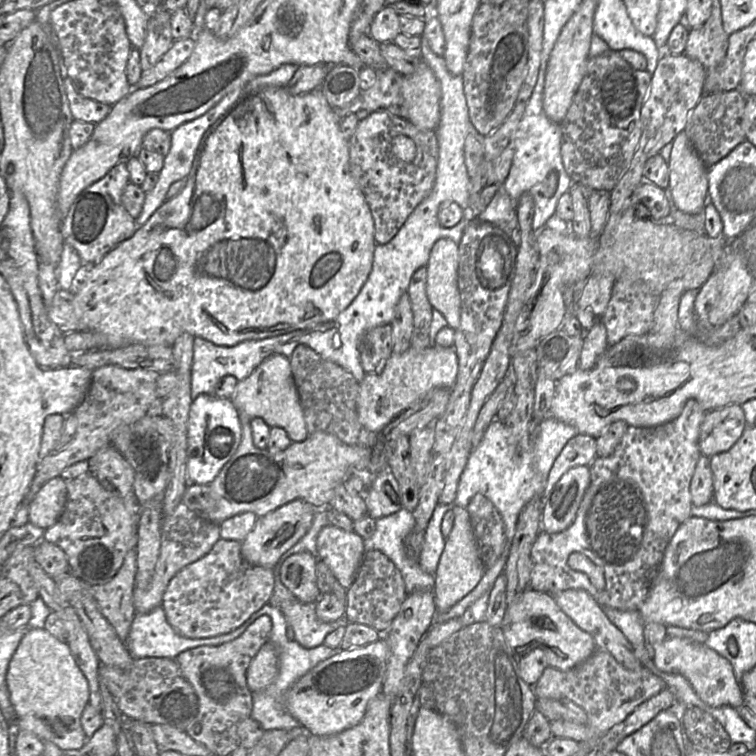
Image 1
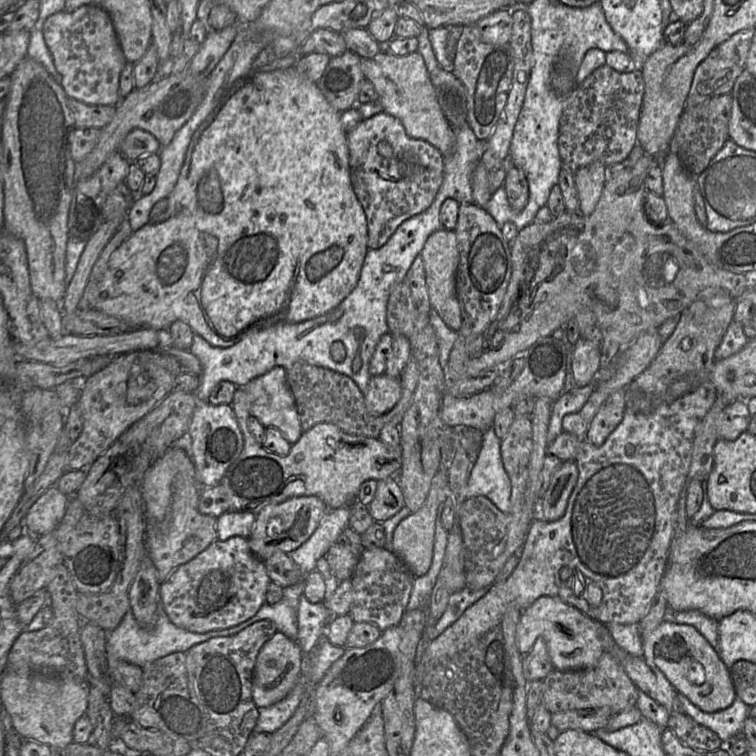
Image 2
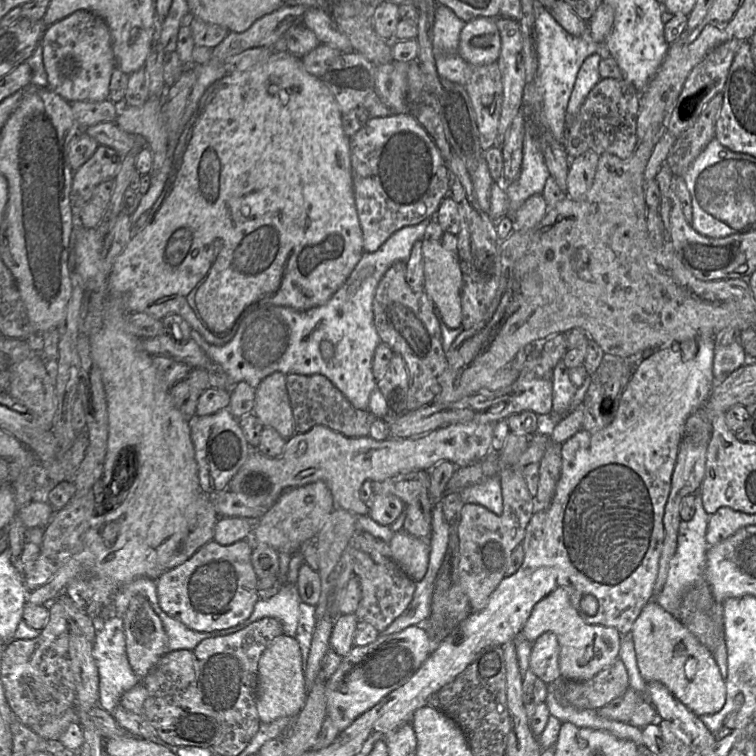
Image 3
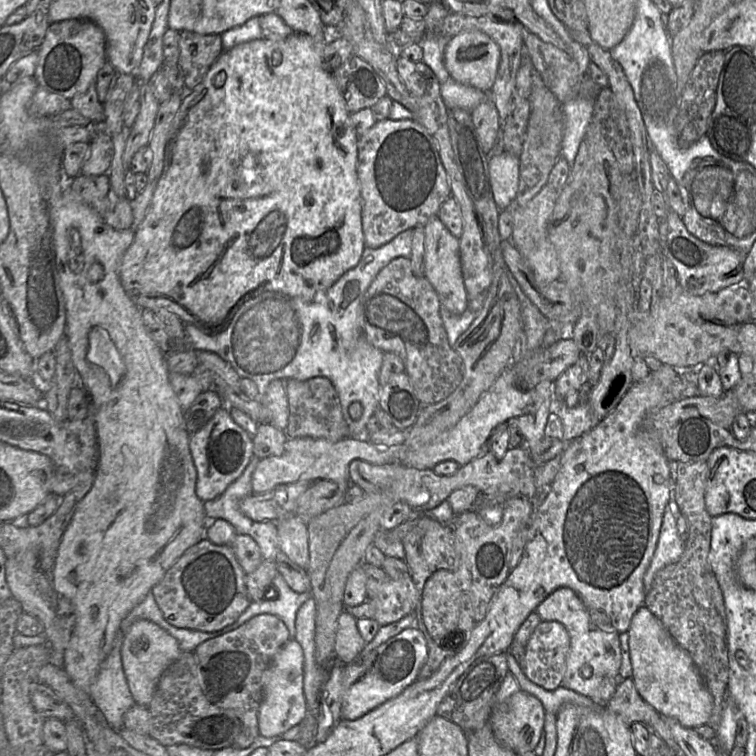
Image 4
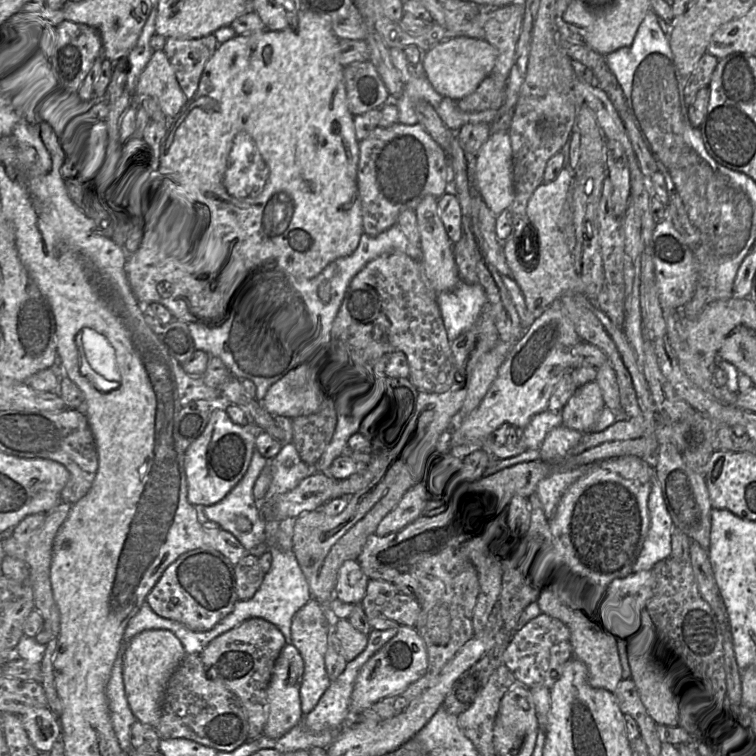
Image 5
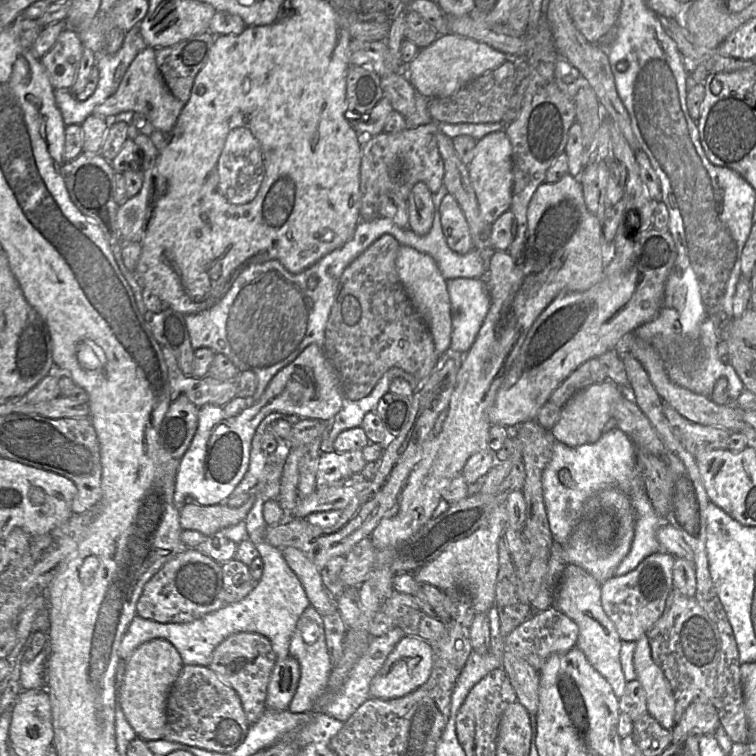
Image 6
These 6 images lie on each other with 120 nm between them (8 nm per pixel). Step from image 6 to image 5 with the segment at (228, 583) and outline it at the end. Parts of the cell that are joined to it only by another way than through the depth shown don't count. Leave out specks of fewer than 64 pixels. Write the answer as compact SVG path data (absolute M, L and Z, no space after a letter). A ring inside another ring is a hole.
M248 553L234 565L234 571L238 599L248 600L252 598L265 576L265 572L259 564L259 558Z

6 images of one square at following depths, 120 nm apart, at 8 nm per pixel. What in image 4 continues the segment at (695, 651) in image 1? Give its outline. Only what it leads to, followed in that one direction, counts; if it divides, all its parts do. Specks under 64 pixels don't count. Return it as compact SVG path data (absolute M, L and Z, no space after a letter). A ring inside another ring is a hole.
M645 605L633 615L628 632L633 680L641 697L660 715L675 718L685 727L694 728L709 723L713 697L689 652L674 640Z

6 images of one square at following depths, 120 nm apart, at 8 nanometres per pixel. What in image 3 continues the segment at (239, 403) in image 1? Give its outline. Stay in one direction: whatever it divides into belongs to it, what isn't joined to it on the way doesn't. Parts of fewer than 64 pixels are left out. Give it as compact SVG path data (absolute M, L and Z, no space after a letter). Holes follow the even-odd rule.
M277 371L261 381L255 390L253 412L264 426L277 430L283 438L295 434L286 375Z

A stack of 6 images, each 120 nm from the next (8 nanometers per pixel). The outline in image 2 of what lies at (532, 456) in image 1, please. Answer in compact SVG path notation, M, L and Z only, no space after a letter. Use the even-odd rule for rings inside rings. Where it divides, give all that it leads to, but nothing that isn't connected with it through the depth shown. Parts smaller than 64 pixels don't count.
M596 382L584 387L572 387L564 391L552 404L548 425L547 443L552 443L563 432L562 421L566 415L581 410L594 390ZM493 426L483 433L482 445L468 478L466 498L485 496L503 513L508 513L511 482L503 465L501 442Z

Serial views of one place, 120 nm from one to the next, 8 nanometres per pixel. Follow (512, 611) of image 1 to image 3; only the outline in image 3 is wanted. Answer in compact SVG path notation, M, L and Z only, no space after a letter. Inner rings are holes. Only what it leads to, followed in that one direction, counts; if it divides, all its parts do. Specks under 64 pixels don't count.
M557 587L534 606L520 636L533 644L545 632L553 632L557 636L563 679L589 680L619 658L620 632L615 627L586 623L572 606L568 590L564 587Z

